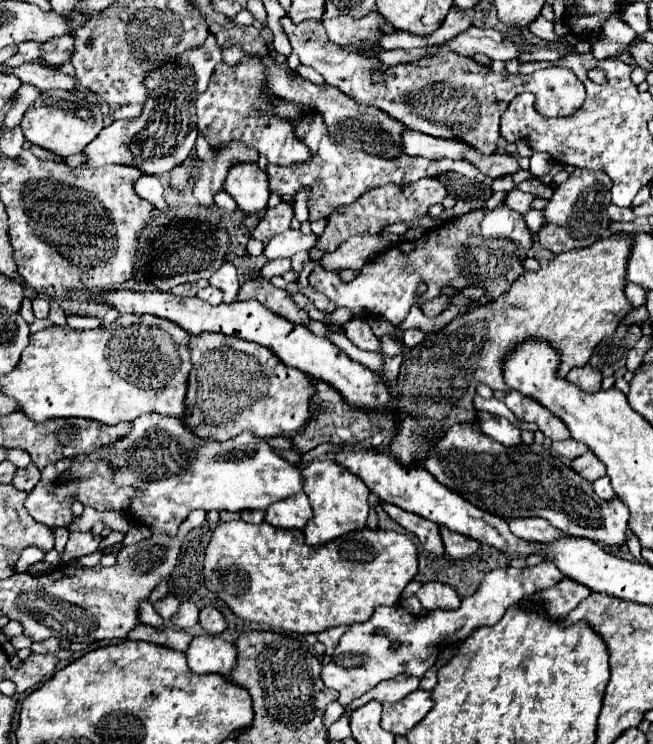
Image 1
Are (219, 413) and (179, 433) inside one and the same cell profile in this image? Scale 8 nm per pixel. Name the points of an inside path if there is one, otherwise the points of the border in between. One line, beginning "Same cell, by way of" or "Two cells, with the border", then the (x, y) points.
Two cells, with the border (182, 419), (203, 440), (224, 442), (246, 431), (254, 433), (256, 437), (266, 439)

